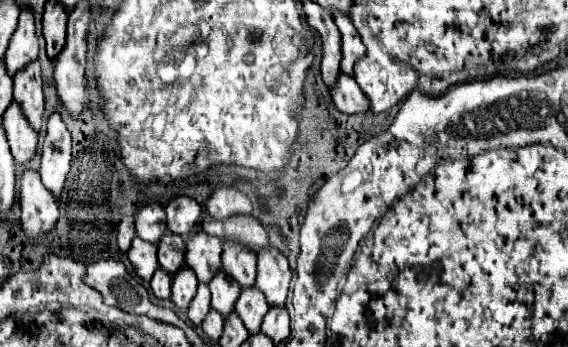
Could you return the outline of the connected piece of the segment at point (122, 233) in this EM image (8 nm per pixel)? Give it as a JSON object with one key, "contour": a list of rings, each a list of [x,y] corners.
{"contour":[[[126,216],[126,218],[118,224],[118,248],[120,248],[122,252],[128,252],[134,236],[136,236],[136,232],[134,232],[134,216]]]}

